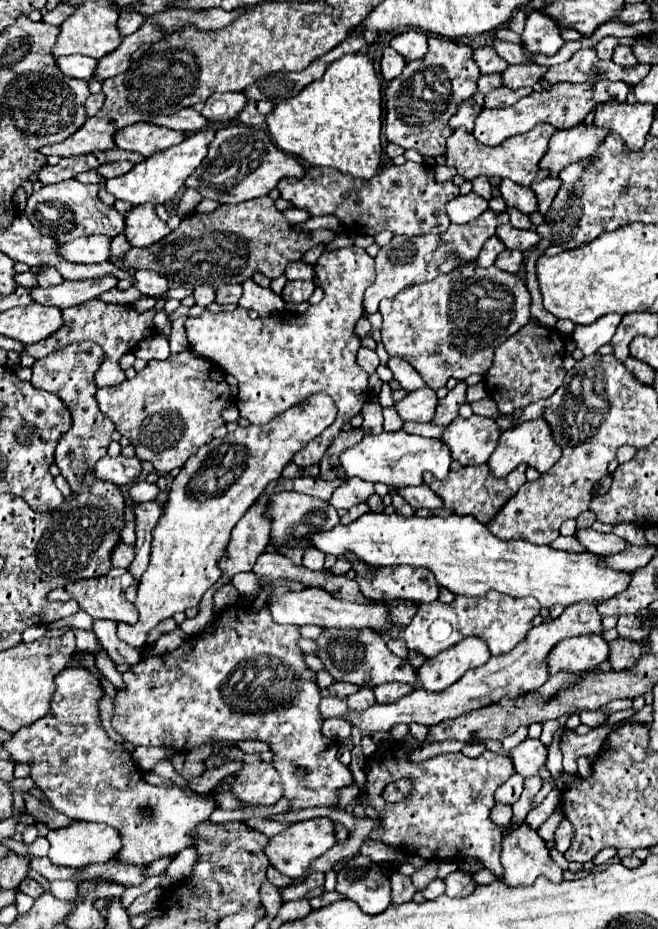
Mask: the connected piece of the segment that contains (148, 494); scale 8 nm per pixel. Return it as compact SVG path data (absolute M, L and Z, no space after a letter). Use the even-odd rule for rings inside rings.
M145 480L131 484L131 490L129 490L129 496L131 496L131 500L133 500L135 504L151 502L151 500L157 498L157 494L159 494L157 484L147 484Z

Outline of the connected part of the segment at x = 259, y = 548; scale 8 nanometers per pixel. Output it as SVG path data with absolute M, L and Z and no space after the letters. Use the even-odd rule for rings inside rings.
M261 496L233 528L227 552L223 554L223 560L219 560L219 568L225 576L233 578L239 572L249 572L257 556L265 552L269 542L269 522L263 518L263 510L267 502L269 498Z

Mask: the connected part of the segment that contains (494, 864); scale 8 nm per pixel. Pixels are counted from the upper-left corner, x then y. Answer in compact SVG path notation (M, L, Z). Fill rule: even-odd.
M391 744L385 752L377 750L369 772L367 772L367 786L365 786L365 802L369 802L377 812L383 814L383 842L407 852L425 858L427 852L439 858L475 858L493 872L499 880L503 880L503 866L499 862L499 840L501 828L491 822L489 812L495 804L493 794L495 790L513 776L515 768L509 756L501 756L495 752L485 750L479 758L467 758L461 752L457 754L439 754L423 764L407 762L407 752ZM413 778L413 790L409 796L399 804L387 804L381 798L383 788L389 782Z

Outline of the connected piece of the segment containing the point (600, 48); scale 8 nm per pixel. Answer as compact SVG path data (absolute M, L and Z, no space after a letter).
M611 36L603 38L603 40L595 46L597 56L601 56L601 60L609 60L609 58L613 56L613 50L617 48L617 44L619 44L619 40L617 40L617 38L611 38Z

